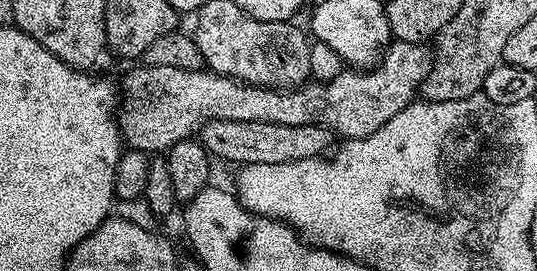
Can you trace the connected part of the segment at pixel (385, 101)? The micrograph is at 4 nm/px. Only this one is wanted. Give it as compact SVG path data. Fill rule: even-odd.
M392 42L384 50L378 64L370 69L345 69L333 81L317 83L307 81L290 89L270 86L255 86L239 82L229 76L219 75L210 69L190 71L172 67L138 65L121 83L121 102L117 107L117 122L120 136L128 148L148 153L165 153L177 141L192 138L199 128L213 119L225 121L269 121L273 125L321 125L336 136L348 139L364 139L381 125L393 121L401 109L416 102L425 77L431 71L433 55L424 44Z

